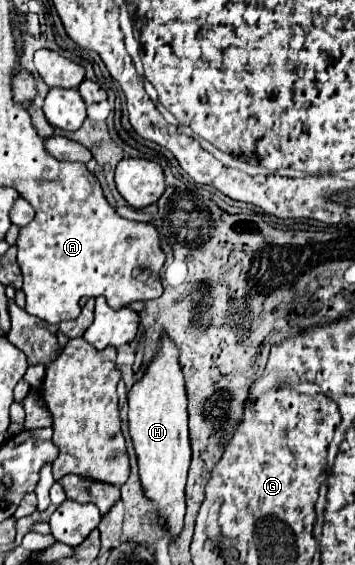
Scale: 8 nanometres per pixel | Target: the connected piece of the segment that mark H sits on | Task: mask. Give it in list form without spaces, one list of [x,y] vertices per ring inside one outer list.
[[[163,334],[159,352],[149,362],[143,378],[133,384],[127,394],[129,432],[139,460],[139,478],[145,496],[159,504],[159,516],[167,524],[171,536],[177,536],[177,532],[181,532],[183,528],[185,480],[191,462],[191,444],[187,430],[187,392],[177,350],[177,344]]]

